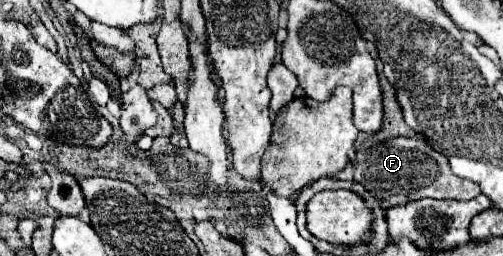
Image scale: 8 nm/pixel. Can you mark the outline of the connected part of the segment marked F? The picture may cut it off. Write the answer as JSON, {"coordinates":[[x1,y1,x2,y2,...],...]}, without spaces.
{"coordinates":[[392,137,372,149,358,149,352,167,356,183,374,193,378,201,388,201,392,205,404,205,424,197,470,201,480,195,480,187,474,181,456,177,442,153,428,147,426,141,414,137]]}

